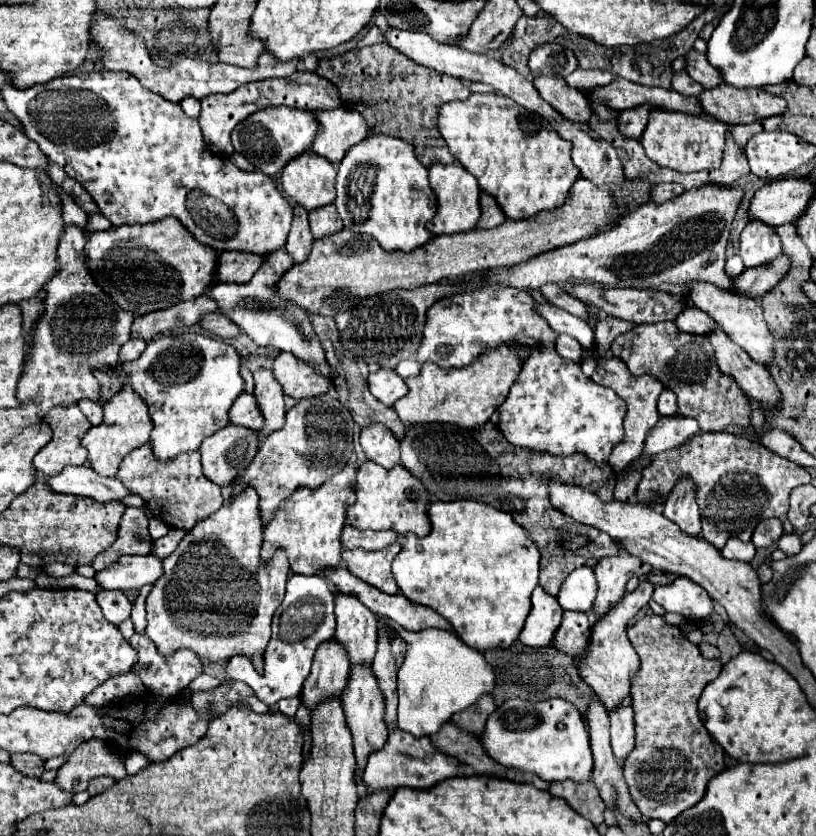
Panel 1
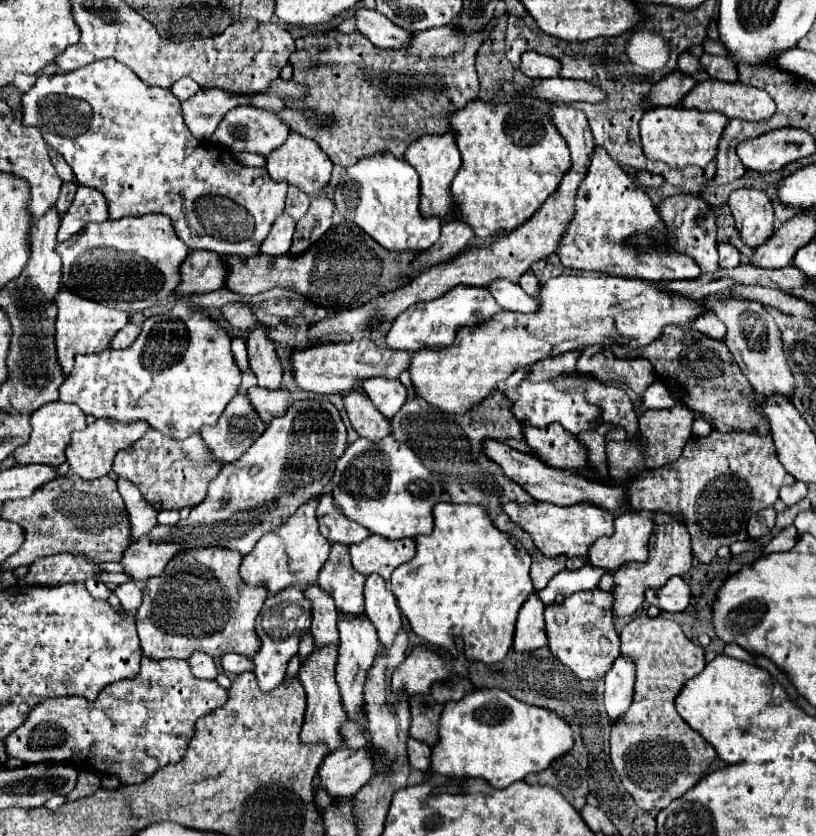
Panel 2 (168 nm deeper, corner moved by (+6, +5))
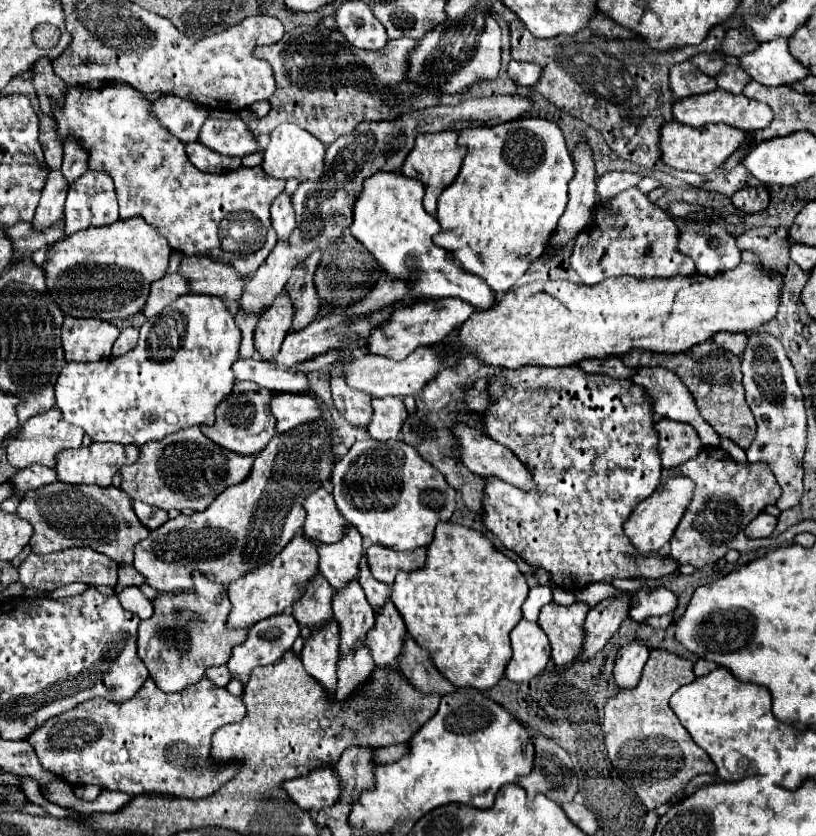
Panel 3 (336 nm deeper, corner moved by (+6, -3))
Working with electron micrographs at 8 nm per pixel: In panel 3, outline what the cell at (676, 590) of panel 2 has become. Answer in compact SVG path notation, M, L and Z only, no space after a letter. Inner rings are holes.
M660 587L656 591L640 591L632 597L632 605L630 605L630 617L638 623L642 623L644 619L656 615L668 615L672 611L676 611L678 607L678 597L666 589Z

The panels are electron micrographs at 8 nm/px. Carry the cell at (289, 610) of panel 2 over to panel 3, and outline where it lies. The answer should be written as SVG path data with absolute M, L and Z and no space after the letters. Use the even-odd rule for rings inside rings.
M290 613L262 619L260 623L252 625L248 639L232 649L232 655L230 655L228 663L226 663L226 667L230 669L232 675L250 675L252 669L258 667L258 665L278 663L278 661L282 659L282 655L292 649L292 643L294 643L298 637L300 637L300 625L296 623L296 619L294 619Z

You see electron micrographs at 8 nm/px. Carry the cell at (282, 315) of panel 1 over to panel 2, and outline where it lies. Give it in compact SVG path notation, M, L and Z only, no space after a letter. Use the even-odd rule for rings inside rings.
M286 211L282 215L278 215L276 221L272 223L270 235L262 243L264 245L264 253L268 253L268 255L288 253L290 251L290 245L292 245L294 227L296 227L296 221Z

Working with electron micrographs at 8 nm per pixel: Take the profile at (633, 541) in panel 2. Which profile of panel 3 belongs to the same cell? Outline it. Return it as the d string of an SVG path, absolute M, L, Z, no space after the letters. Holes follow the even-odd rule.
M674 477L668 481L664 491L656 491L638 503L638 507L632 511L632 515L624 523L624 535L630 539L630 543L638 549L642 557L648 557L654 551L660 551L670 541L690 499L692 499L692 481L686 477Z

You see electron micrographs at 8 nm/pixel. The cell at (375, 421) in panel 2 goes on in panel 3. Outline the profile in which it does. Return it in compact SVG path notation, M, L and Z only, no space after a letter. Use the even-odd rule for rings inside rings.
M336 365L332 369L332 399L336 409L340 411L340 415L354 427L368 427L368 421L372 421L372 395L362 393L362 391L354 391L346 385L344 377L342 377L342 367Z

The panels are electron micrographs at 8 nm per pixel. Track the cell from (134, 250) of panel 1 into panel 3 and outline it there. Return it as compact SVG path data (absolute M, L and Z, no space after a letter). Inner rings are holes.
M130 219L60 239L60 243L48 251L42 267L46 271L48 291L64 315L116 321L142 311L150 285L162 279L168 269L170 253L168 241L156 227L150 227L142 219ZM98 265L118 265L124 269L98 269Z

